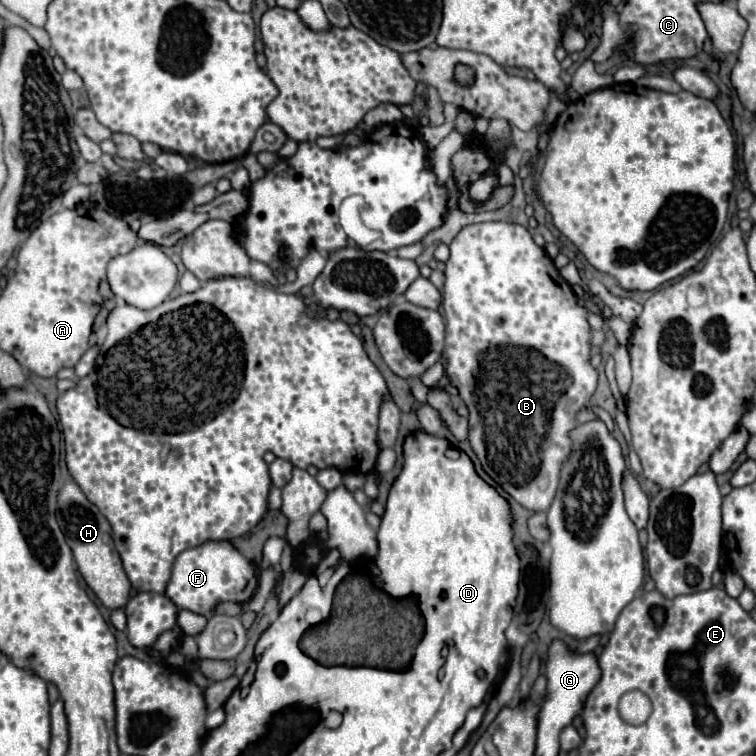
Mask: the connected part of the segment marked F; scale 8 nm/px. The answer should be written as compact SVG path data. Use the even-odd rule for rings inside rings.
M207 542L177 556L167 586L167 596L177 602L179 608L207 616L219 602L247 602L251 596L251 582L255 584L255 572L251 572L251 564L231 542Z

